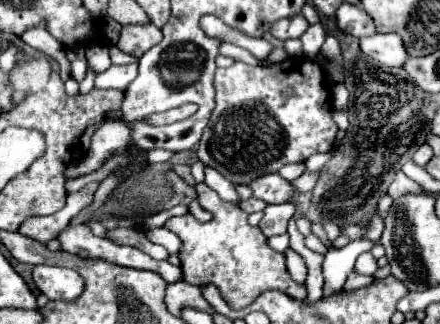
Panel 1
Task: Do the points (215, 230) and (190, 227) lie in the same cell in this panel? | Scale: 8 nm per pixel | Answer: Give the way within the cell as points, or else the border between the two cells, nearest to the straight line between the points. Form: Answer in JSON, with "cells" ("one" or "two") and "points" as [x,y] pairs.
{"cells":"one","points":[[202,231]]}

